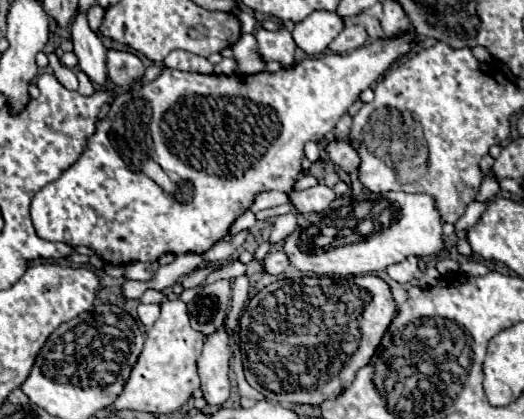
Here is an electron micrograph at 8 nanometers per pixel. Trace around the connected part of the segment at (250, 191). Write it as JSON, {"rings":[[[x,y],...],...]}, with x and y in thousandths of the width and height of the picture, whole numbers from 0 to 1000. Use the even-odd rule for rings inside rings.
{"rings":[[[781,72],[781,76],[769,76],[761,86],[750,86],[750,91],[723,91],[723,95],[708,95],[704,105],[681,115],[677,124],[670,129],[624,129],[624,134],[613,134],[613,138],[582,138],[574,148],[567,148],[559,162],[552,167],[532,167],[525,177],[513,177],[513,172],[494,172],[494,177],[460,177],[460,181],[426,181],[426,177],[368,177],[368,172],[342,172],[342,167],[326,167],[326,162],[315,162],[307,172],[303,186],[296,186],[292,196],[281,196],[273,205],[261,205],[254,210],[250,220],[231,220],[204,277],[185,296],[185,315],[170,329],[166,339],[166,358],[155,368],[155,377],[116,415],[113,430],[90,439],[86,449],[78,449],[67,468],[63,468],[63,482],[59,482],[59,525],[63,525],[63,539],[71,549],[71,563],[82,568],[82,573],[105,573],[105,578],[124,578],[124,582],[135,582],[135,587],[174,587],[185,611],[204,625],[204,630],[246,630],[246,625],[292,625],[292,621],[303,621],[303,611],[311,606],[353,606],[353,601],[372,601],[372,606],[387,606],[395,601],[410,578],[418,578],[441,544],[441,535],[479,496],[483,477],[490,463],[506,458],[506,453],[536,453],[536,458],[548,458],[559,434],[567,430],[567,415],[574,406],[574,387],[582,377],[578,368],[578,348],[586,339],[613,339],[620,334],[635,310],[639,310],[639,296],[647,291],[647,282],[662,267],[662,258],[685,234],[685,224],[712,205],[719,196],[723,181],[731,181],[742,158],[784,124],[784,115],[792,110],[792,76]],[[288,377],[296,382],[319,415],[330,420],[330,430],[342,439],[342,434],[353,434],[353,473],[361,482],[342,482],[330,463],[315,458],[303,439],[296,439],[284,420],[277,420],[269,411],[269,391]]]}

